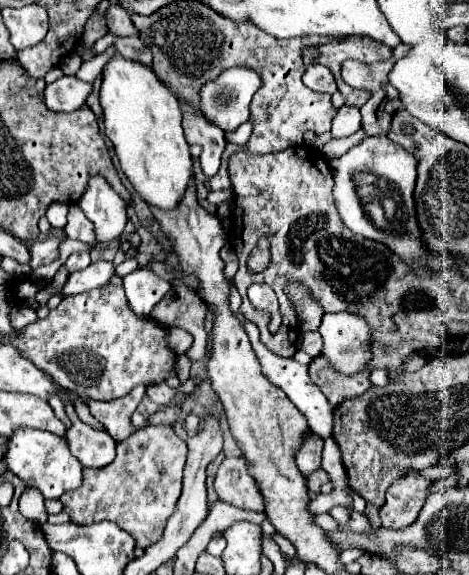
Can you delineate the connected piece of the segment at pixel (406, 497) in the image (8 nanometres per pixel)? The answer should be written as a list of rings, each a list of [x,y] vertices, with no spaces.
[[[407,470],[403,478],[393,482],[387,492],[387,502],[379,510],[383,528],[401,530],[417,520],[419,510],[429,496],[433,482],[423,478],[417,470]]]

